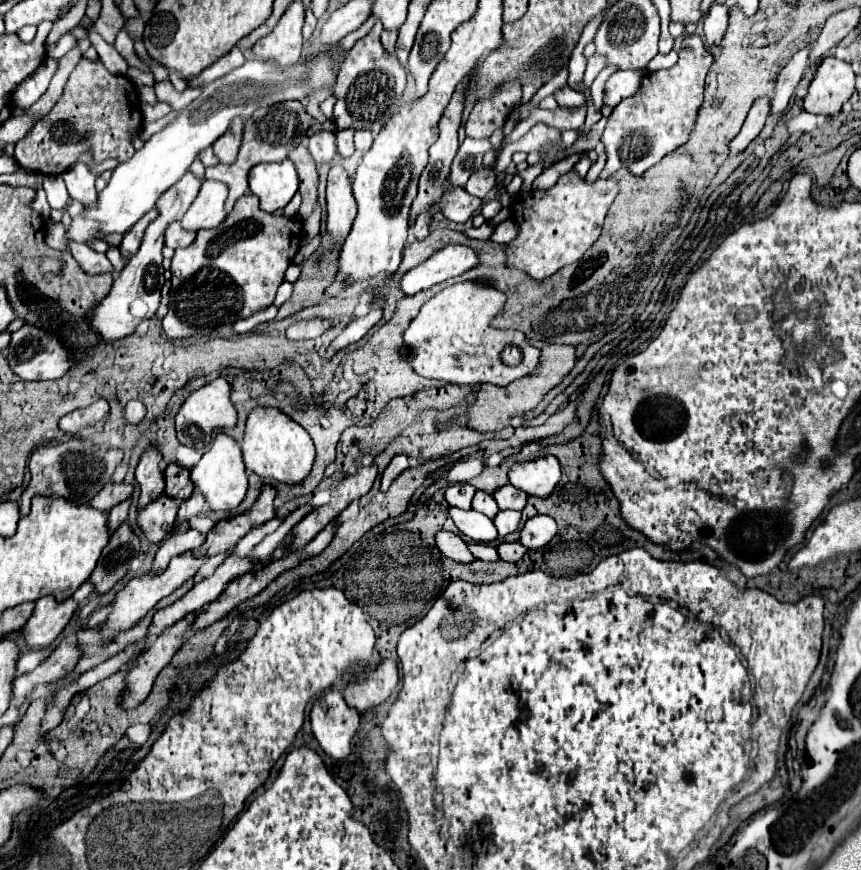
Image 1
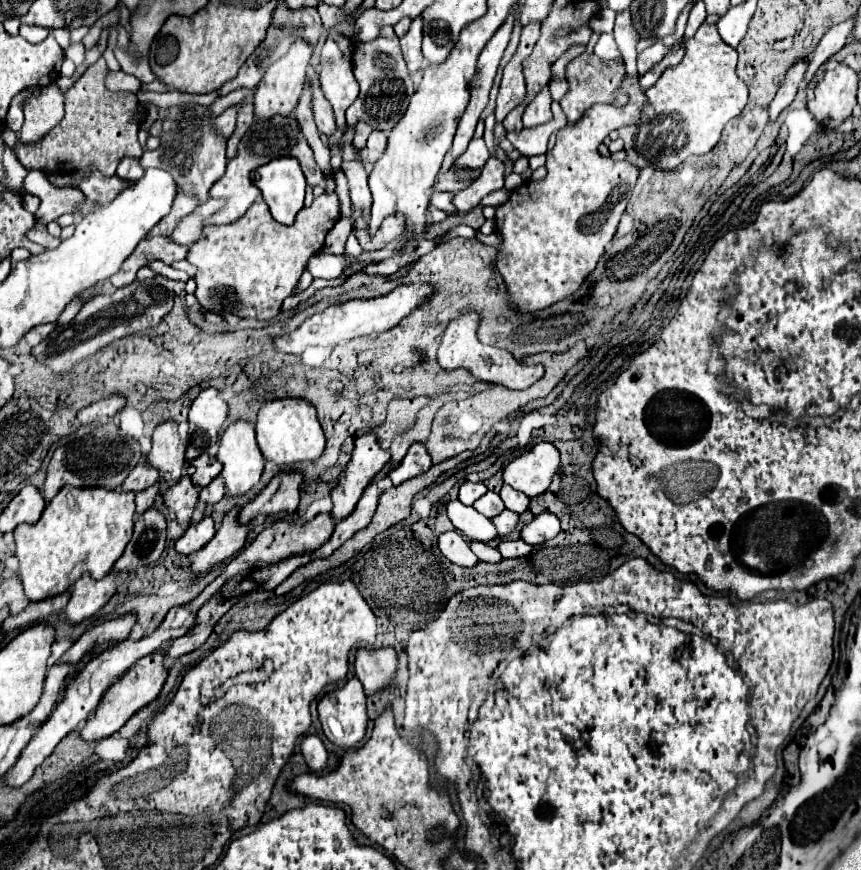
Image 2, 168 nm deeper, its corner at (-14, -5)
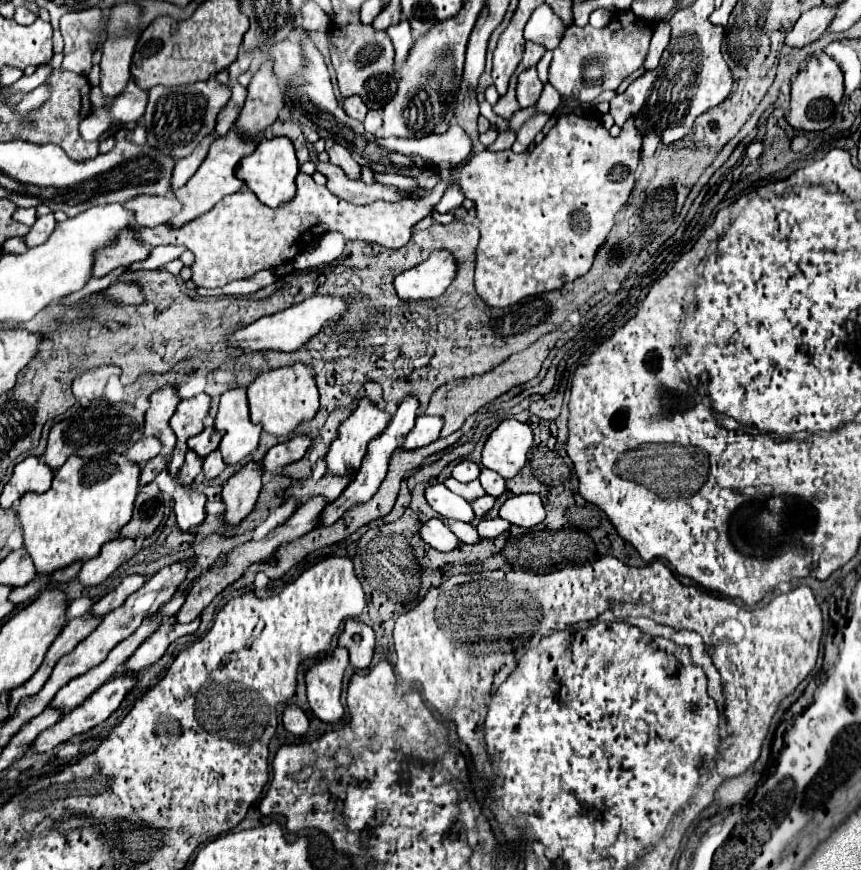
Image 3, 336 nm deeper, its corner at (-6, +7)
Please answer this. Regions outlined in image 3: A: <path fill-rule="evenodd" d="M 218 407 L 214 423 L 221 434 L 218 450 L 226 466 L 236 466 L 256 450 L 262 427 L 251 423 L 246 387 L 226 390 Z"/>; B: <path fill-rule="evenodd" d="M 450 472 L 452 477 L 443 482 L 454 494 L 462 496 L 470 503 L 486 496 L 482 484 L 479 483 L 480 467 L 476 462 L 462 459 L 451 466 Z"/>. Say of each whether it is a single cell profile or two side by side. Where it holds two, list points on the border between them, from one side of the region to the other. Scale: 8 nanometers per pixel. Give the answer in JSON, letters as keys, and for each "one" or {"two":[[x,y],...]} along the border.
{"A":"one","B":{"two":[[451,477],[463,482],[477,479]]}}

